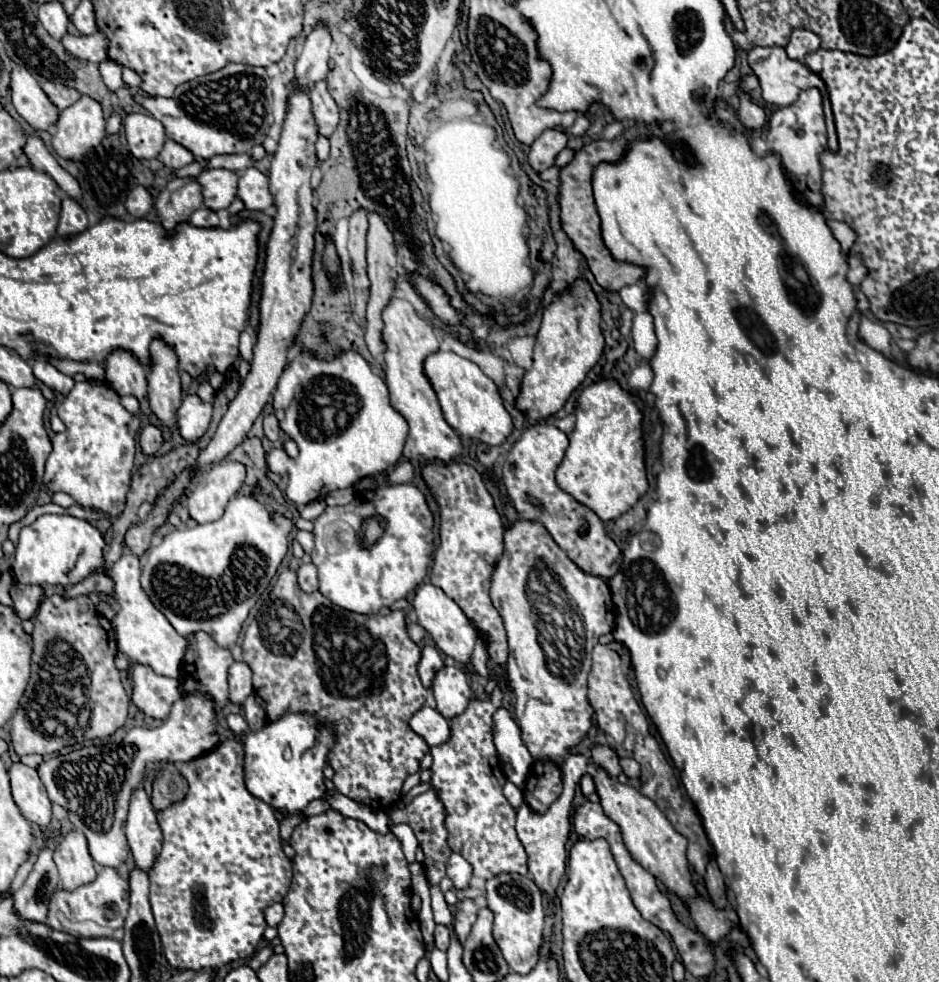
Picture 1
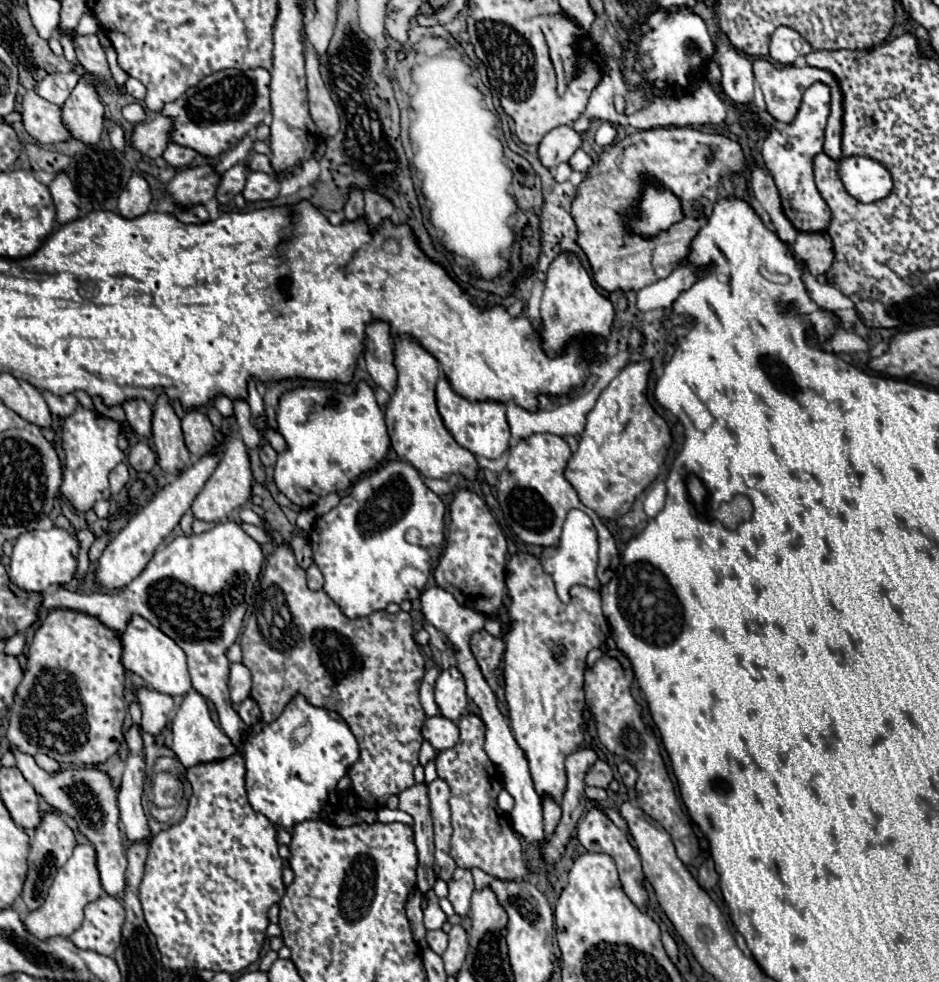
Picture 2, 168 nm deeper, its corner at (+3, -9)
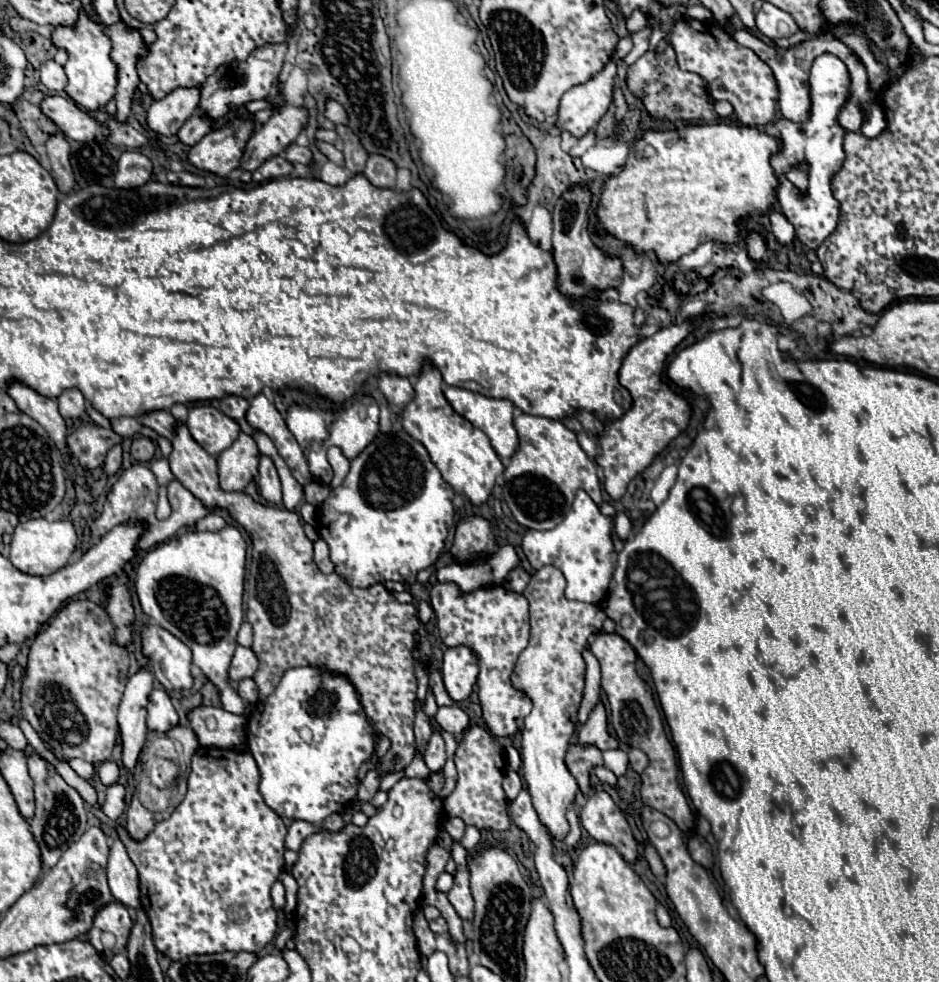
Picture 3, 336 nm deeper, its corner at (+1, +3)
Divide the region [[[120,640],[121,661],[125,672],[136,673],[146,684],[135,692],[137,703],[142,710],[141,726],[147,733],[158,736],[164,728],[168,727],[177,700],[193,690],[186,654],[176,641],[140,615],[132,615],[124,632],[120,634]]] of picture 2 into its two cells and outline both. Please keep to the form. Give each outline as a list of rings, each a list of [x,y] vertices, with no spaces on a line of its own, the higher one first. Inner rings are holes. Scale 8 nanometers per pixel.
[[[132,615],[124,632],[120,634],[122,645],[121,661],[125,672],[136,673],[148,687],[154,688],[160,693],[172,696],[180,700],[188,694],[192,687],[192,681],[188,672],[187,658],[183,649],[158,627],[154,627],[147,619],[140,615]]]
[[[148,685],[138,689],[135,695],[142,710],[141,726],[147,733],[158,736],[168,727],[172,713],[176,709],[177,699],[166,693],[160,693]]]

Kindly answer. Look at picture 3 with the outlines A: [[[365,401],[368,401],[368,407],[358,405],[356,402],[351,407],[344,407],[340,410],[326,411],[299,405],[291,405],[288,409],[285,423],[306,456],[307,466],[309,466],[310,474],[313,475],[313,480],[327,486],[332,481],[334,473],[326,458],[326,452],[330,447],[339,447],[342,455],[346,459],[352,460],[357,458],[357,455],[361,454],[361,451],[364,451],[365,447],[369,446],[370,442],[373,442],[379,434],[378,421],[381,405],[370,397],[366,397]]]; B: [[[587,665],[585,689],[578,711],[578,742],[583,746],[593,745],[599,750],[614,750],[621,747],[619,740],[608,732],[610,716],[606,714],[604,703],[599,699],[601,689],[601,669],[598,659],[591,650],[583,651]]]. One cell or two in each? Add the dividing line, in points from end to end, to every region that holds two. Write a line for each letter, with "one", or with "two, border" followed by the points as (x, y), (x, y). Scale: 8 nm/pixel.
A: one
B: two, border (599, 699), (585, 721), (579, 724)

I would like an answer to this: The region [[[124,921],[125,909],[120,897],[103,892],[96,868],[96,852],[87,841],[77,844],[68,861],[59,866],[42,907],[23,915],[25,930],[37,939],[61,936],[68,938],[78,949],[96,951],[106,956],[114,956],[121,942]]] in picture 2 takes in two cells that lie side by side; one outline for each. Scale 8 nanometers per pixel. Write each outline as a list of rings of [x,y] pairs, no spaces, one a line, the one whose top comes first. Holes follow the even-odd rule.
[[[85,841],[80,845],[77,844],[68,861],[59,866],[42,907],[37,908],[35,912],[24,913],[25,930],[42,940],[55,936],[68,938],[83,923],[85,906],[99,899],[100,895],[103,895],[103,887],[96,868],[96,852],[91,843]]]
[[[103,892],[99,899],[85,906],[83,923],[68,939],[78,949],[114,956],[124,921],[125,909],[120,897]]]

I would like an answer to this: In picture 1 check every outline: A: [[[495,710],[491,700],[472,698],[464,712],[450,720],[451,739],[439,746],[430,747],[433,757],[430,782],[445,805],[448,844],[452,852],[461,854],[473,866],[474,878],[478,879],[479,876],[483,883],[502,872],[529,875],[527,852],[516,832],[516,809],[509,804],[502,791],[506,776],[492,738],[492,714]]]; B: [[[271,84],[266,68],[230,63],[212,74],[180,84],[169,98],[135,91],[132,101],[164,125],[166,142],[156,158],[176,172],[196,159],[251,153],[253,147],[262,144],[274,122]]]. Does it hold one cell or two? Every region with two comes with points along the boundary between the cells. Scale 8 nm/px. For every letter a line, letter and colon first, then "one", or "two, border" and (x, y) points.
A: one
B: two, border (166, 139), (174, 139), (186, 147), (196, 158)

